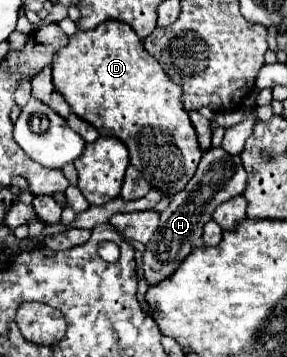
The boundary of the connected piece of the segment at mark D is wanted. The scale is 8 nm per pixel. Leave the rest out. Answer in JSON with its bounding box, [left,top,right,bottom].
[52,20,202,198]

